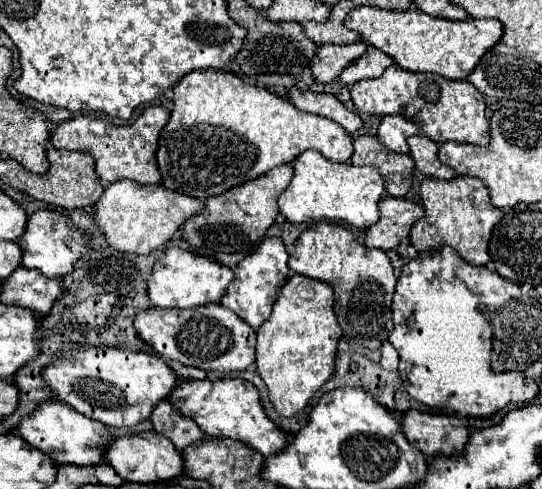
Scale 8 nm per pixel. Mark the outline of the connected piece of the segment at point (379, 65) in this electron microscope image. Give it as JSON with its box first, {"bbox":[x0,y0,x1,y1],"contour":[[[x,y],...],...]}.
{"bbox":[339,46,395,84],"contour":[[[369,46],[367,52],[361,58],[357,58],[353,64],[349,64],[339,78],[345,84],[355,84],[361,78],[367,78],[367,80],[379,78],[385,72],[385,68],[389,68],[391,64],[395,64],[391,56],[377,50],[375,46]]]}

